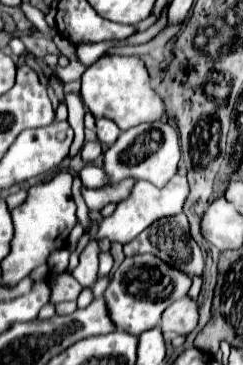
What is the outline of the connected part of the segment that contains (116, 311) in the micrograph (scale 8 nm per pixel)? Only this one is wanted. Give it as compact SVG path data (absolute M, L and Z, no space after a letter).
M135 255L125 257L125 261L115 271L109 287L103 293L105 303L109 305L109 317L113 317L113 325L131 335L141 335L147 329L153 329L161 321L161 313L177 299L185 297L191 287L191 279L159 261L153 255Z

